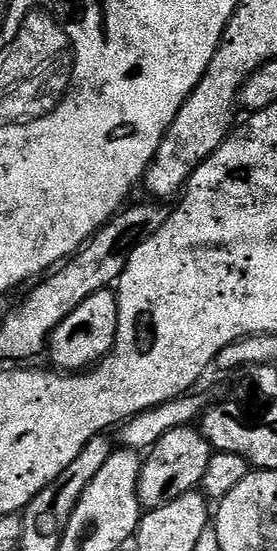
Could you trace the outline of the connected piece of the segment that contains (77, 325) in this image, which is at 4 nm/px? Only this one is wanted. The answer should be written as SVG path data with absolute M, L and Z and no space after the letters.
M111 288L97 290L97 294L89 294L57 330L53 330L49 341L49 357L56 369L67 374L78 374L95 367L100 360L111 353L117 338L119 325L119 297Z

